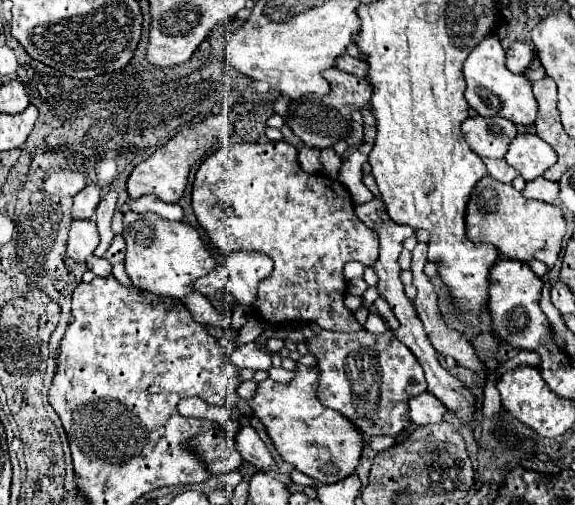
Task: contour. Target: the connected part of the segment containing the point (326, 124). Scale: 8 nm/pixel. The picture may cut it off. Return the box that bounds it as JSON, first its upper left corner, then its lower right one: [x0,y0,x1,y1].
[288,69,372,149]

